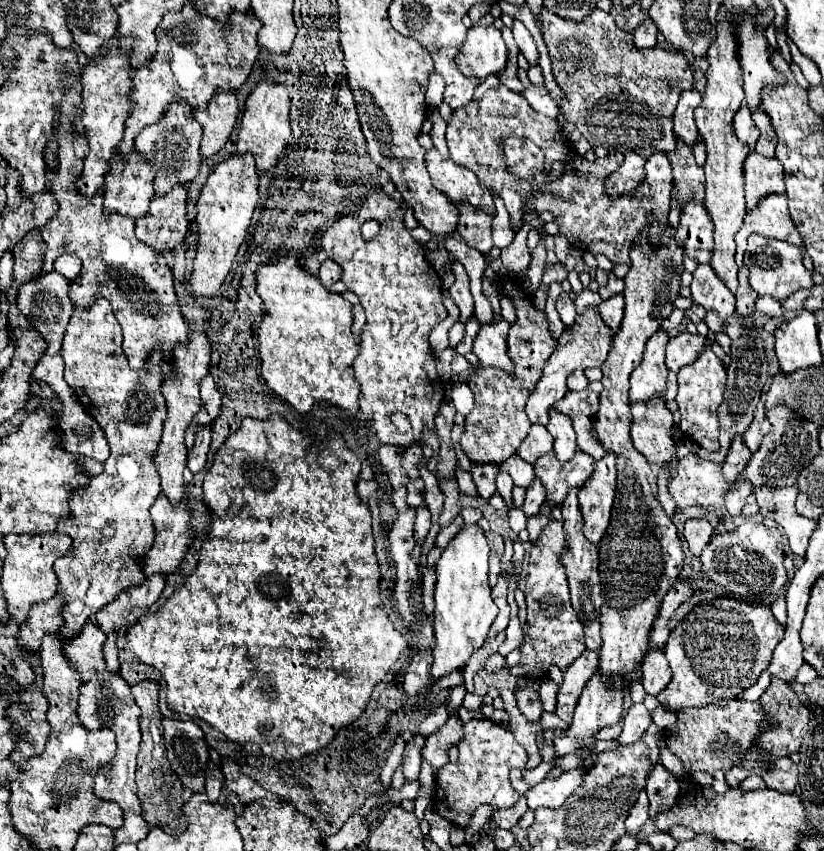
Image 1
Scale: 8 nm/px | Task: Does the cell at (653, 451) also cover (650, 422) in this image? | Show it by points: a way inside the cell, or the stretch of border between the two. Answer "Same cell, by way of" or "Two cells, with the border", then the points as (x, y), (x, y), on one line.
Same cell, by way of (652, 450)

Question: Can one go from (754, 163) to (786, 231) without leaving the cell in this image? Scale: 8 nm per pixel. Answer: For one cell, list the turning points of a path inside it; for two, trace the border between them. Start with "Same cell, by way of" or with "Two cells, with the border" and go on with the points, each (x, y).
Two cells, with the border (745, 212), (748, 212), (749, 210), (754, 210), (759, 204), (761, 204), (762, 199), (765, 199), (766, 197), (768, 197), (768, 195), (785, 194)

